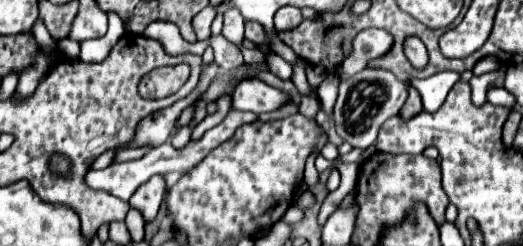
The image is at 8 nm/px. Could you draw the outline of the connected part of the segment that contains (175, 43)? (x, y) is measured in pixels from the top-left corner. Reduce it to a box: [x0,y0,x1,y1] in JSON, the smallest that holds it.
[144,22,208,54]

